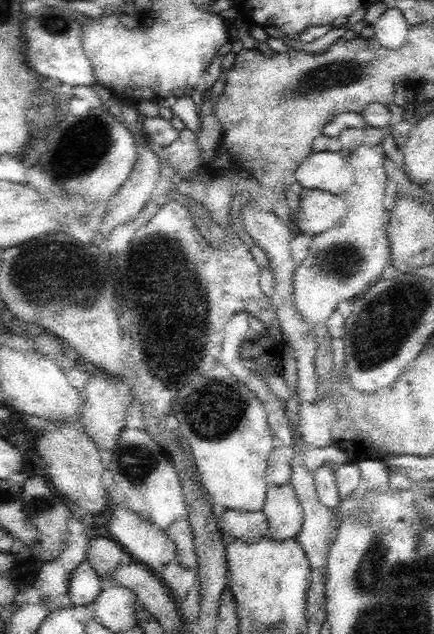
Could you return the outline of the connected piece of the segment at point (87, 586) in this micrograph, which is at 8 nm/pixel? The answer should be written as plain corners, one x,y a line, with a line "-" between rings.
85,560
79,564
79,568
73,570
73,576
69,580
69,606
81,608
81,606
93,606
93,602
99,598
103,590
103,578
93,570
93,566

